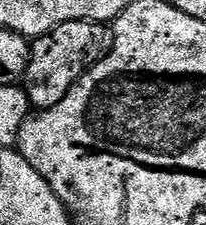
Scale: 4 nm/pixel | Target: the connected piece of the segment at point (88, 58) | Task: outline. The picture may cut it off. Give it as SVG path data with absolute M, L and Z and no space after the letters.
M96 20L63 22L63 26L55 26L47 35L36 37L29 49L29 65L23 81L30 105L34 109L44 110L63 102L77 79L101 61L110 43L110 29Z

